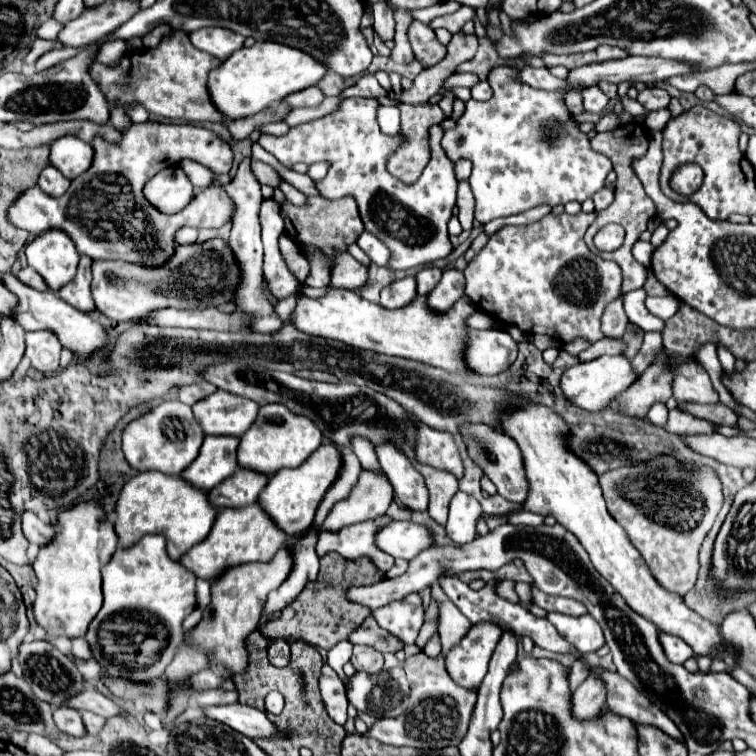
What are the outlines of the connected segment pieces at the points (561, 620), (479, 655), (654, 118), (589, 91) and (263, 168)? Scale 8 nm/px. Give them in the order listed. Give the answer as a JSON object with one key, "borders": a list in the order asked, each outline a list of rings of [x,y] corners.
{"borders":[[[[550,612],[548,620],[558,630],[558,634],[562,634],[562,638],[578,646],[578,650],[582,652],[596,652],[598,648],[604,646],[602,628],[590,614],[574,618],[574,616]]],[[[478,622],[468,630],[466,638],[462,638],[446,656],[446,670],[454,682],[464,688],[480,686],[500,634],[502,630],[498,630],[494,622]]],[[[662,108],[662,110],[650,112],[650,114],[646,116],[646,120],[644,120],[644,126],[646,126],[650,132],[656,132],[656,130],[662,130],[668,120],[670,120],[670,110],[668,110],[668,108]]],[[[590,86],[582,92],[584,96],[584,108],[586,112],[602,112],[604,106],[608,104],[608,96],[598,88],[598,86]]],[[[254,160],[254,162],[252,162],[252,170],[254,170],[256,178],[258,178],[262,184],[268,184],[268,186],[272,186],[272,188],[278,188],[280,182],[282,182],[282,176],[280,176],[272,166],[268,166],[268,164],[264,164],[264,162]]]]}

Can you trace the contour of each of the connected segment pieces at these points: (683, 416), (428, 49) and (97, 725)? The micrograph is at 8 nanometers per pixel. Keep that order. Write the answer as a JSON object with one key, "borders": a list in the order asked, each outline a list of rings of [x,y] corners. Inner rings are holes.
{"borders":[[[[675,408],[669,411],[668,421],[664,428],[668,430],[668,432],[680,435],[709,435],[715,433],[716,424],[693,417],[691,414]]],[[[414,20],[410,24],[410,30],[408,30],[408,38],[410,38],[410,44],[412,44],[412,50],[416,54],[416,60],[420,60],[426,68],[434,66],[436,62],[440,62],[444,56],[446,56],[446,46],[442,46],[436,36],[434,36],[434,30],[418,20]]],[[[80,712],[80,714],[82,714],[82,720],[86,724],[88,734],[98,734],[102,730],[102,726],[106,724],[106,720],[98,714],[92,714],[92,712]]]]}

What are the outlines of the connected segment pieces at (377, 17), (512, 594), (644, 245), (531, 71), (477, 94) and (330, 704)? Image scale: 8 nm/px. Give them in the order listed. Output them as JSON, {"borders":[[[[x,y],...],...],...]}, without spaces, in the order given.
{"borders":[[[[376,2],[374,4],[374,30],[376,30],[378,38],[382,42],[392,40],[394,38],[394,26],[396,26],[396,22],[394,22],[392,10],[386,4]]],[[[504,580],[504,582],[500,582],[500,584],[498,584],[498,594],[500,594],[502,598],[510,600],[510,602],[520,602],[520,598],[518,598],[518,594],[516,594],[514,586],[516,586],[516,582],[514,582],[514,580]]],[[[638,240],[634,246],[632,246],[632,254],[634,258],[644,264],[644,266],[650,266],[650,258],[652,258],[652,252],[654,252],[654,246],[650,242],[642,242]]],[[[524,66],[520,78],[534,86],[534,88],[542,88],[542,90],[558,90],[560,86],[564,86],[564,80],[556,78],[550,74],[550,70],[544,66],[544,68],[532,68],[532,66]]],[[[480,80],[478,84],[472,86],[472,98],[474,100],[490,100],[492,98],[492,88],[486,80]]],[[[328,664],[322,666],[320,692],[322,692],[322,700],[326,704],[326,710],[328,710],[330,718],[338,724],[344,724],[346,718],[348,718],[348,714],[346,714],[346,706],[348,706],[346,690],[344,690],[344,684],[338,678],[338,674]]]]}

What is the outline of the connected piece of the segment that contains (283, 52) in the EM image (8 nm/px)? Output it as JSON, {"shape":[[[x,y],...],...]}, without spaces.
{"shape":[[[256,42],[252,48],[236,50],[210,72],[208,92],[210,100],[226,116],[226,120],[236,120],[262,112],[264,108],[278,104],[282,98],[294,94],[296,90],[318,84],[324,74],[326,68],[300,50],[278,42]]]}

